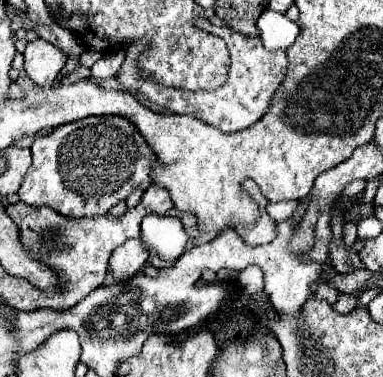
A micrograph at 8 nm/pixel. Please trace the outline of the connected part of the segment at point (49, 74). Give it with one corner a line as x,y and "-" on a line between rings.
41,38
35,42
29,42
23,56
25,56
27,76
39,86
51,86
67,62
67,56
63,54
63,50
55,48
53,44

